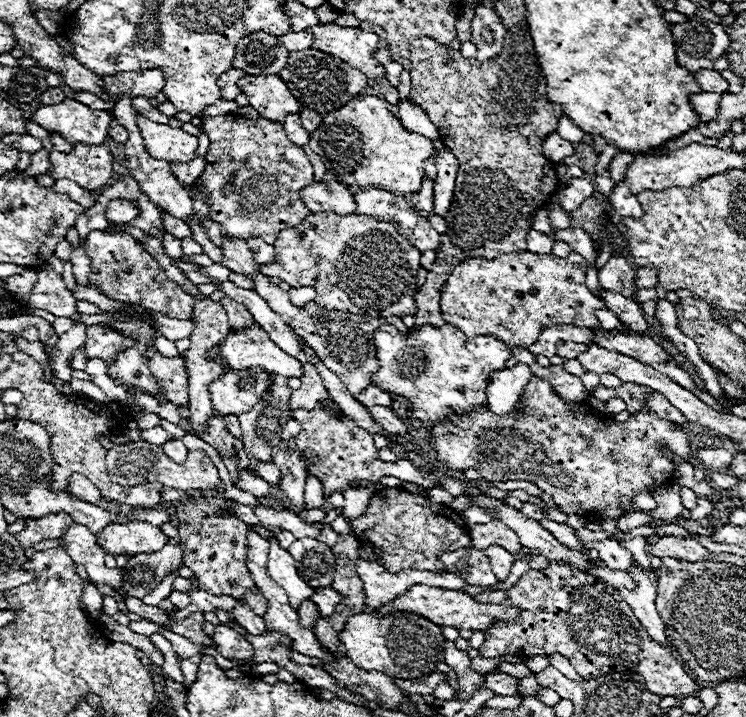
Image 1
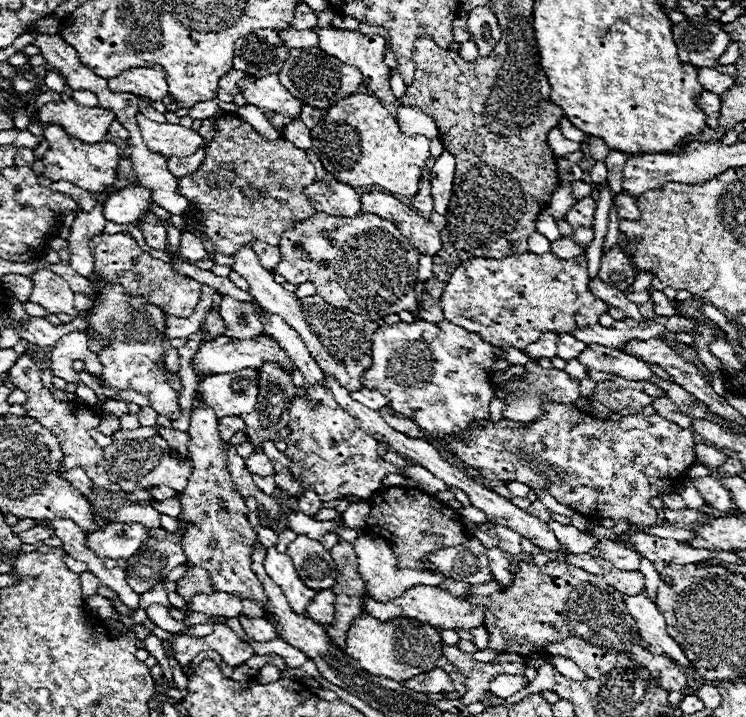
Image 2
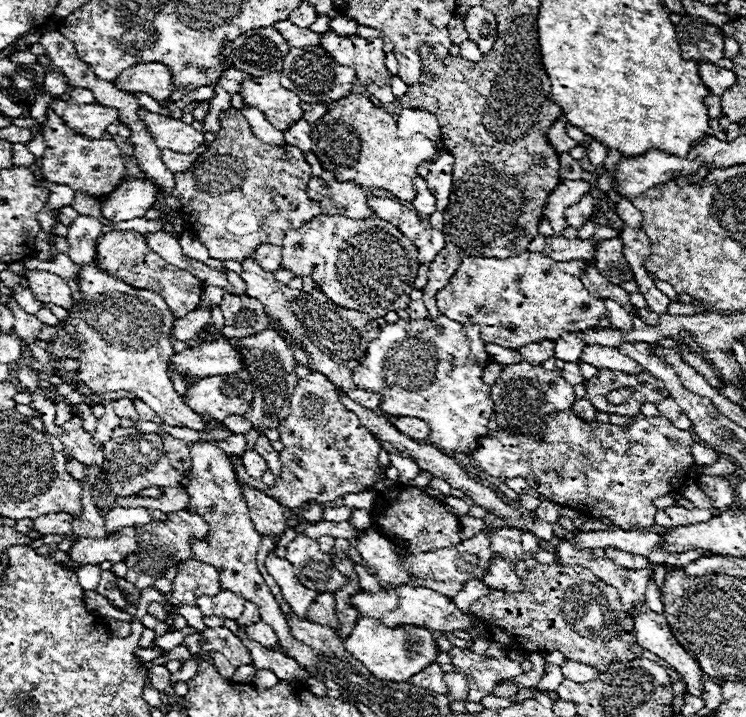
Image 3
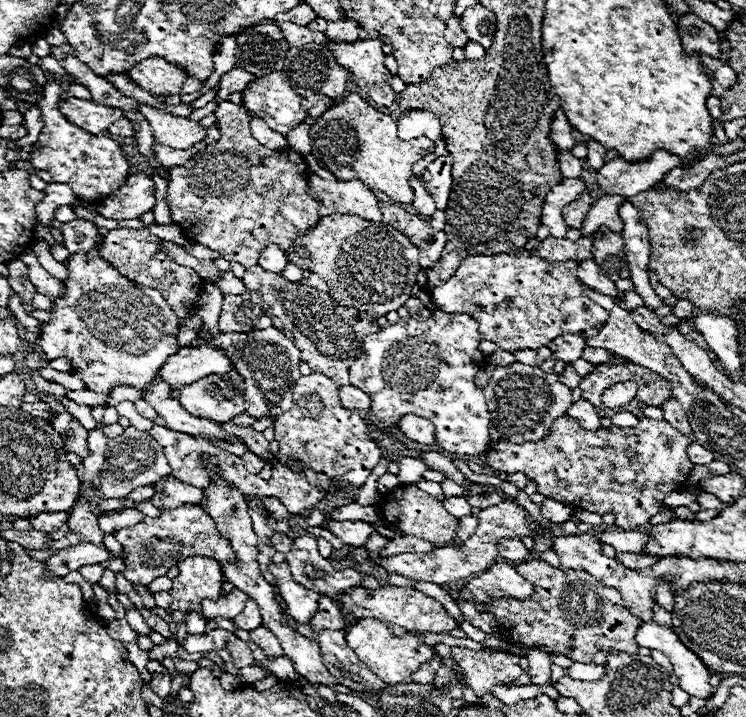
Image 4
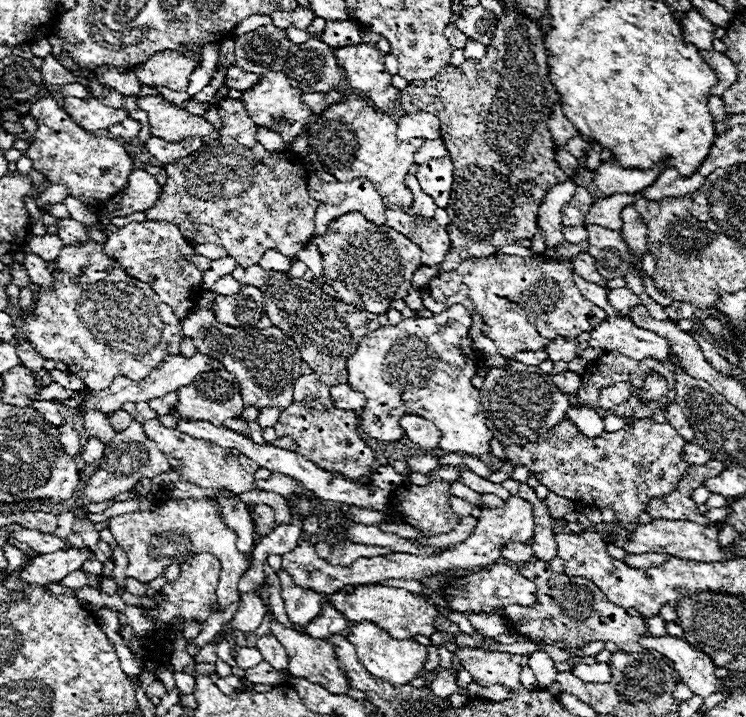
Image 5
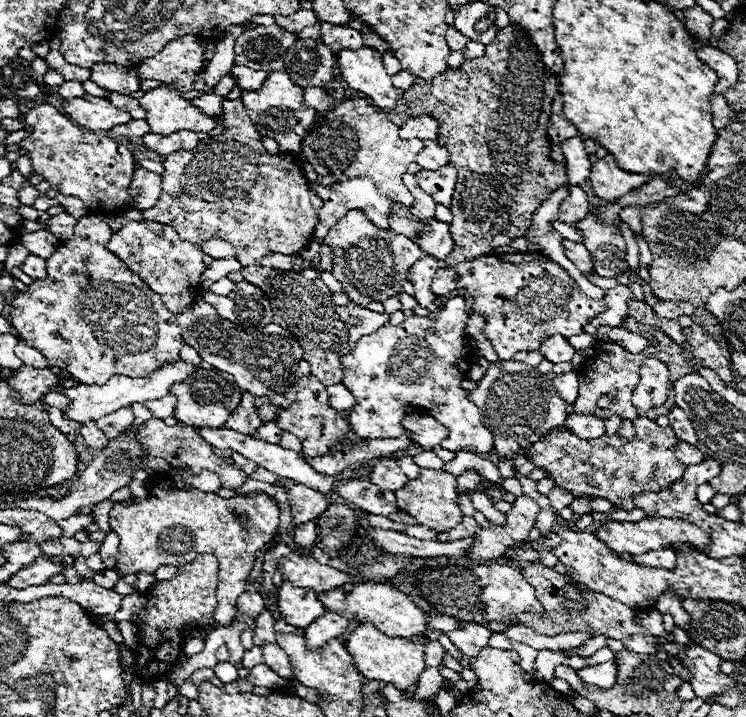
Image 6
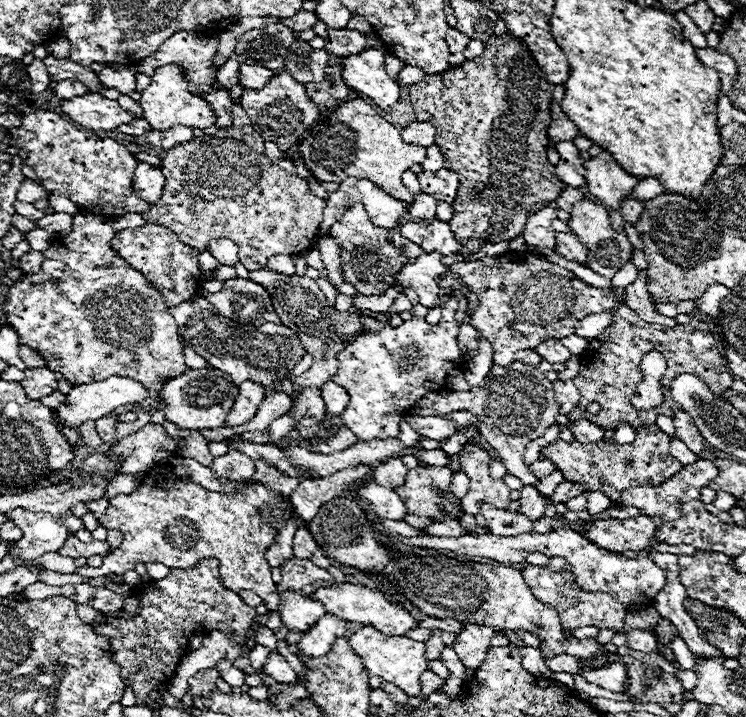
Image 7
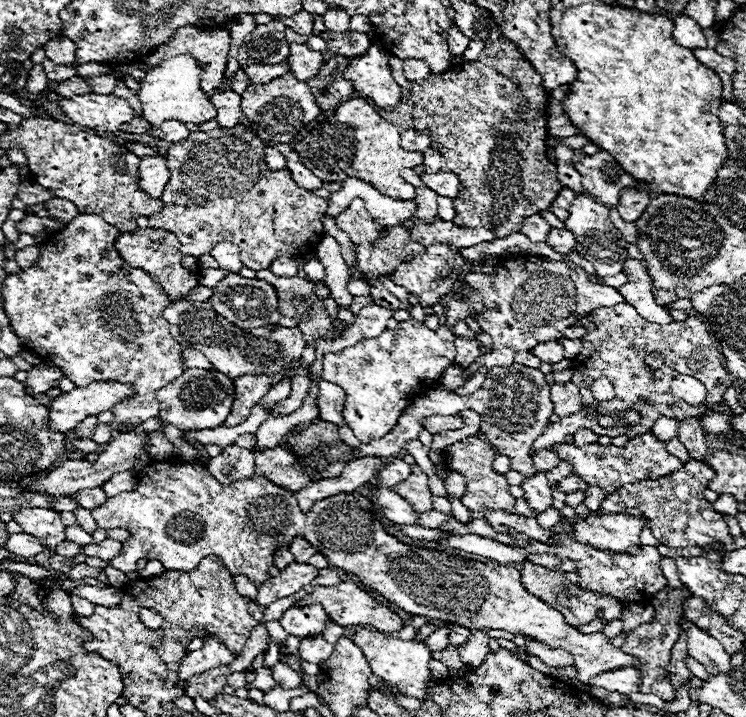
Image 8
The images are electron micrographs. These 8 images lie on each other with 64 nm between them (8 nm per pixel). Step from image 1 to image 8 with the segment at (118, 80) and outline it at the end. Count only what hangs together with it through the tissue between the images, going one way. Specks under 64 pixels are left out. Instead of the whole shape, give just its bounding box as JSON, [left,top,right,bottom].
[140,26,230,92]

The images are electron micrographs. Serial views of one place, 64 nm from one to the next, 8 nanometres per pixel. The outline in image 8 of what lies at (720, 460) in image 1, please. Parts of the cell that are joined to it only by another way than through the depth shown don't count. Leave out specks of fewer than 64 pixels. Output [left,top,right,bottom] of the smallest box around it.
[666,438,692,462]

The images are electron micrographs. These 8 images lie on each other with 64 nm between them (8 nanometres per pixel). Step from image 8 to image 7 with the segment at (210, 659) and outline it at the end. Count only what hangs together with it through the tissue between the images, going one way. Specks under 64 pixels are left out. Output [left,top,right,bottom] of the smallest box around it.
[168,632,242,698]

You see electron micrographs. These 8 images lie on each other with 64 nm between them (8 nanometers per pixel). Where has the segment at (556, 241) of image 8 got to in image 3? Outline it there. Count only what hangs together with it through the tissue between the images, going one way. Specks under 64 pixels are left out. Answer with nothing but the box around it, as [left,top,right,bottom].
[582,262,636,314]

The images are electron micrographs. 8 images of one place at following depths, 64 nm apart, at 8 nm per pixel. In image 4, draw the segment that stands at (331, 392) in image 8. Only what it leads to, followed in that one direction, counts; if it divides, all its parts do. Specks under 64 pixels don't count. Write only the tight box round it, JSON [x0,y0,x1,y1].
[338,386,370,410]

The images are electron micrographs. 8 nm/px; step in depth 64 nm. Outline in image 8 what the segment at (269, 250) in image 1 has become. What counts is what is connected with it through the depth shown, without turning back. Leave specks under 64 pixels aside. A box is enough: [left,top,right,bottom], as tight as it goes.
[270,256,298,276]

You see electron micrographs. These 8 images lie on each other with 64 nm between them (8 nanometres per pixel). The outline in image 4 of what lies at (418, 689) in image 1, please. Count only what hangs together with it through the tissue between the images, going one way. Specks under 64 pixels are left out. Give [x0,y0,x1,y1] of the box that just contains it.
[409,654,442,684]

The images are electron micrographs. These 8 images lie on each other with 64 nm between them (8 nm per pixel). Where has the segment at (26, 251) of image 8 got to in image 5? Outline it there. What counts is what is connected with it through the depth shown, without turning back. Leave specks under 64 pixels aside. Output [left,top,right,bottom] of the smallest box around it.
[24,252,54,286]

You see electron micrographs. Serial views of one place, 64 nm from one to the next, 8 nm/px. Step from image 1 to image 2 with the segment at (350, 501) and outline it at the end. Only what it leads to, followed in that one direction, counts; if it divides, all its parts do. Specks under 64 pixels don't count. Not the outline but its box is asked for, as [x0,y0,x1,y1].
[342,502,370,532]

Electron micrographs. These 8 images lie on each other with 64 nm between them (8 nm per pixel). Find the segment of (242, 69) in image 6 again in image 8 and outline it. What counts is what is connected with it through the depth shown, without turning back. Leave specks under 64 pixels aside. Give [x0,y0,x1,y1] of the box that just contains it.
[244,60,290,84]

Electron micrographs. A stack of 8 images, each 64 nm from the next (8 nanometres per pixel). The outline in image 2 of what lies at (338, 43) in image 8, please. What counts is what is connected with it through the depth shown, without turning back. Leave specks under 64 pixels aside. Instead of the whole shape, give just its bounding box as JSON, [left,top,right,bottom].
[332,14,358,30]

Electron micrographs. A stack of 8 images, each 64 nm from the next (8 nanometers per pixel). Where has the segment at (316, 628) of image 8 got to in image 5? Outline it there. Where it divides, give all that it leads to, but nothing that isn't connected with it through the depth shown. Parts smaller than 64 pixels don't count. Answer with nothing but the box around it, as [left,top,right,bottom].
[278,570,322,626]

